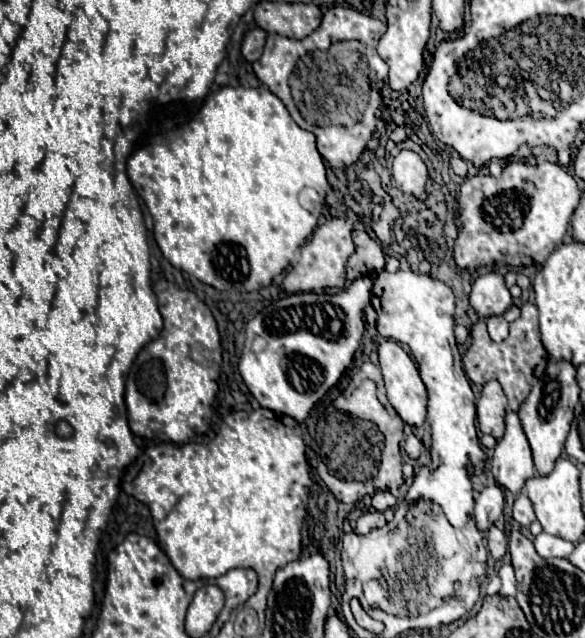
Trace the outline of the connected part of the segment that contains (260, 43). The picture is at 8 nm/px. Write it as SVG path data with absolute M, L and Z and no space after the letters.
M253 28L251 32L245 34L243 44L241 44L241 52L247 62L255 62L261 58L261 52L265 48L265 36L267 36L267 32L261 28Z

